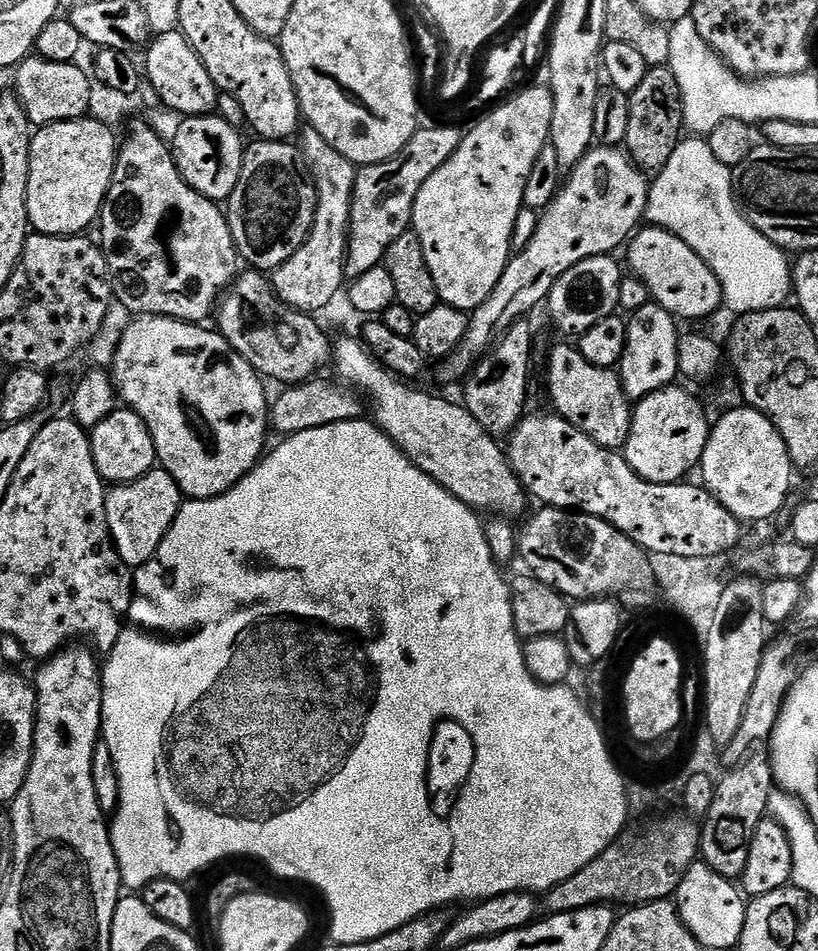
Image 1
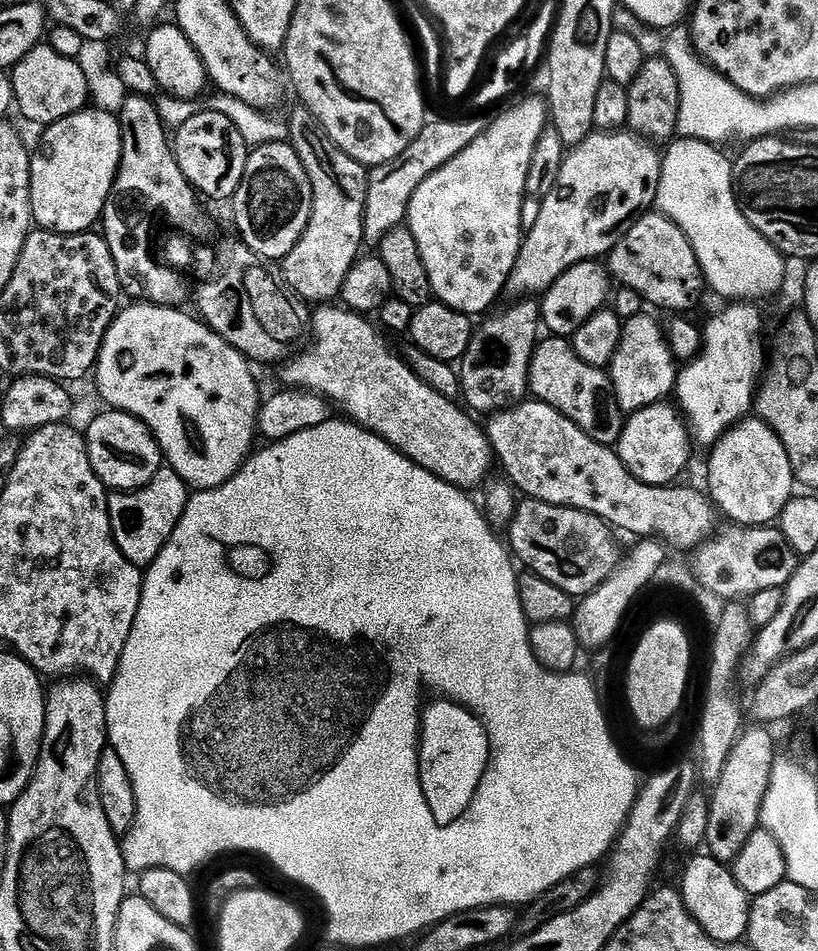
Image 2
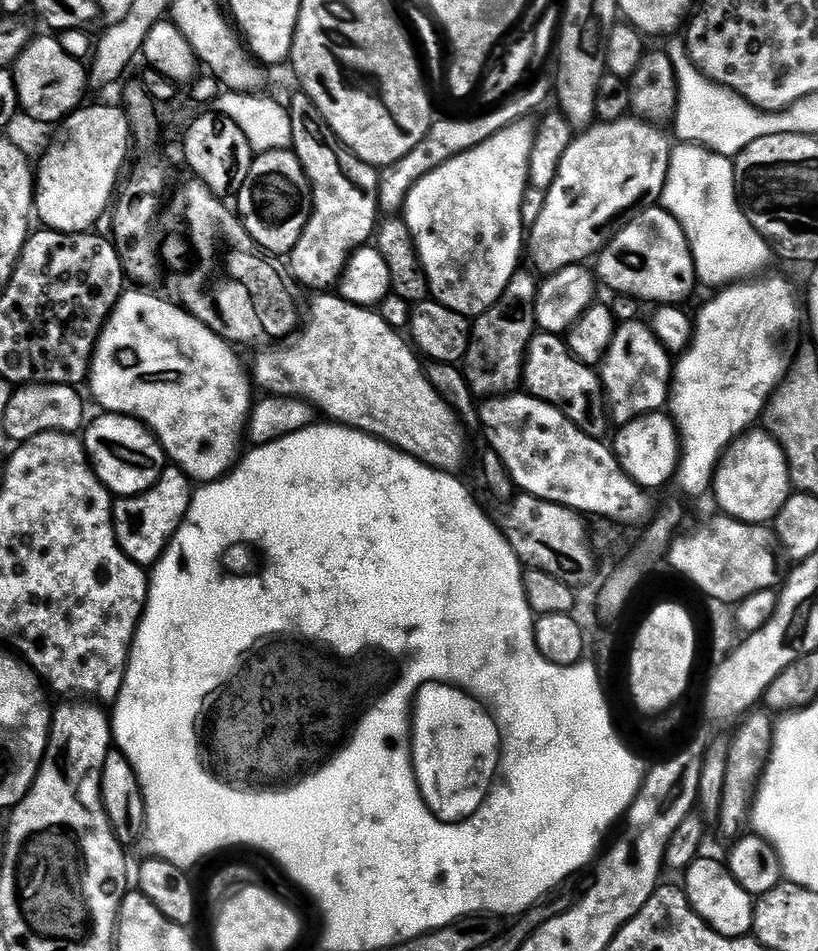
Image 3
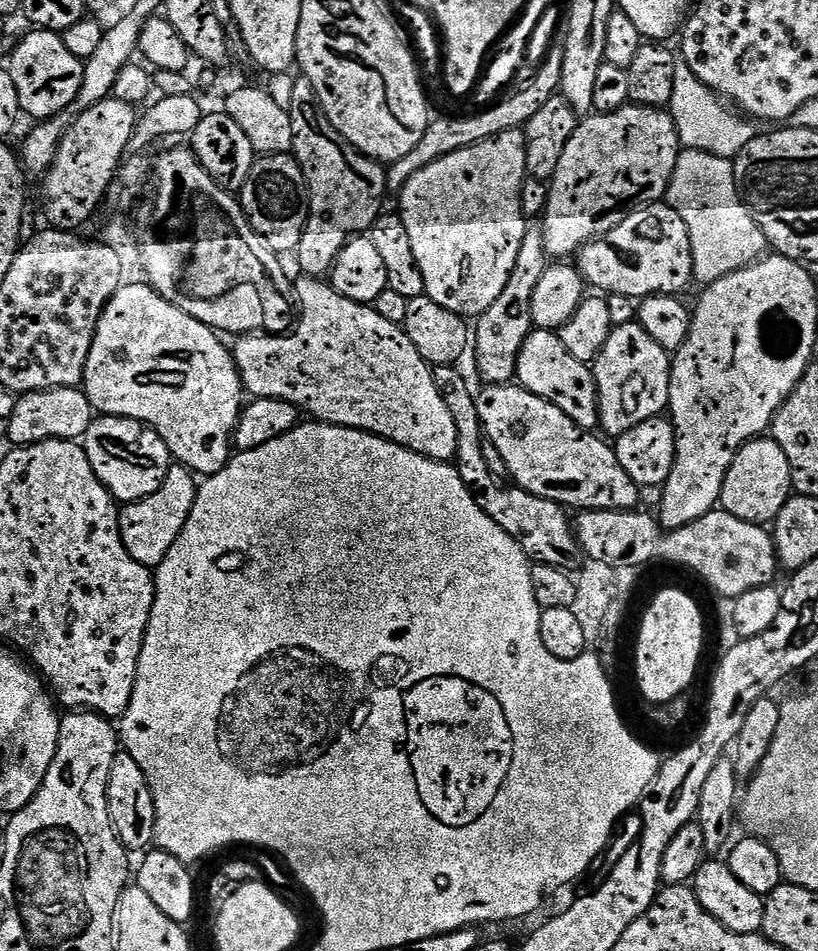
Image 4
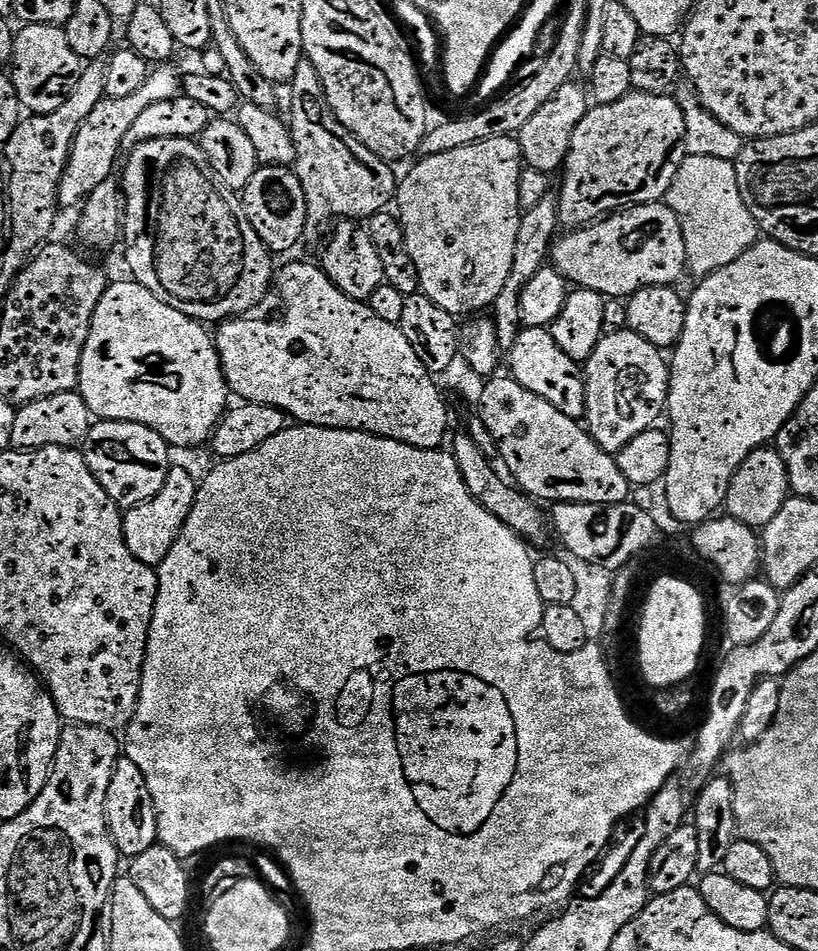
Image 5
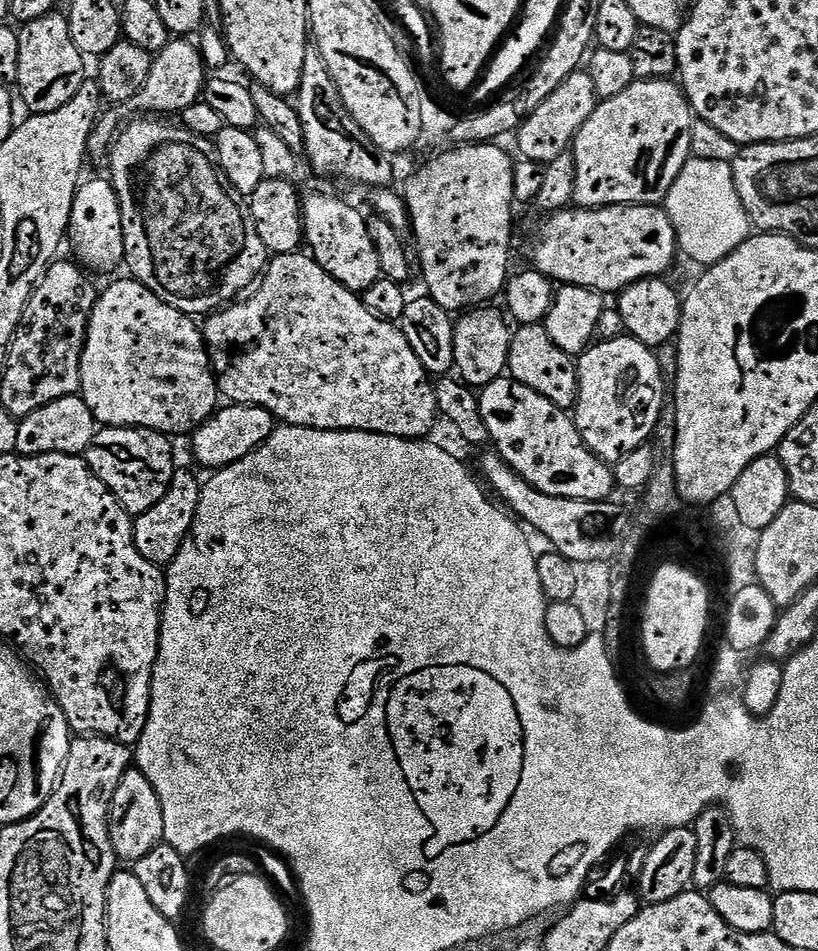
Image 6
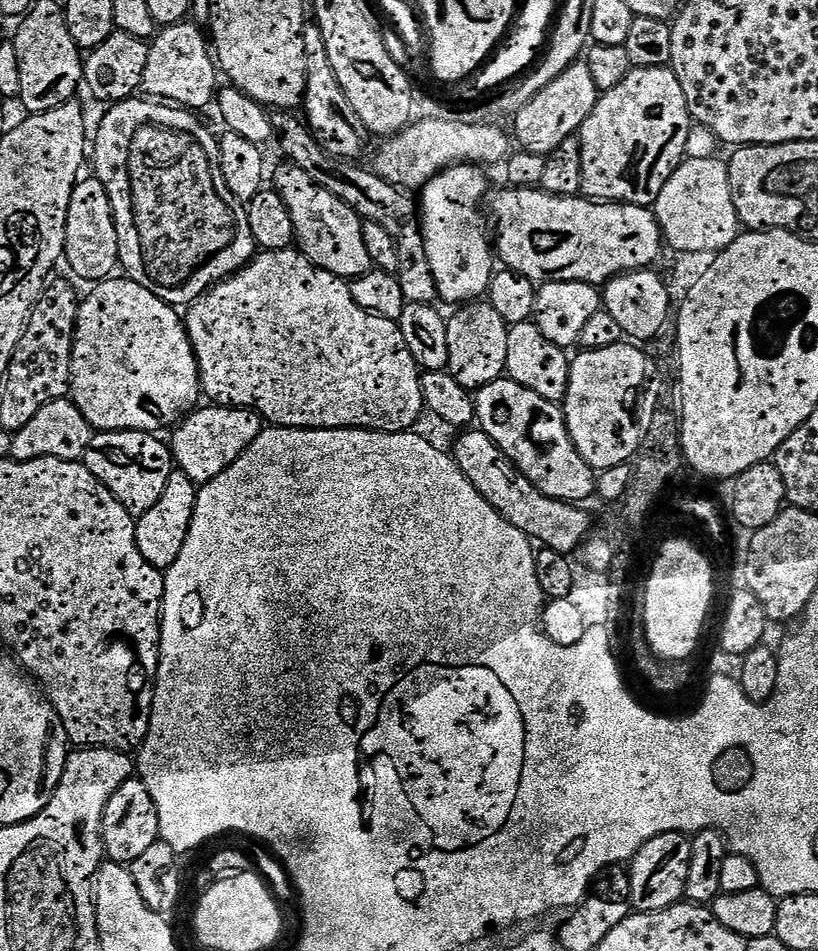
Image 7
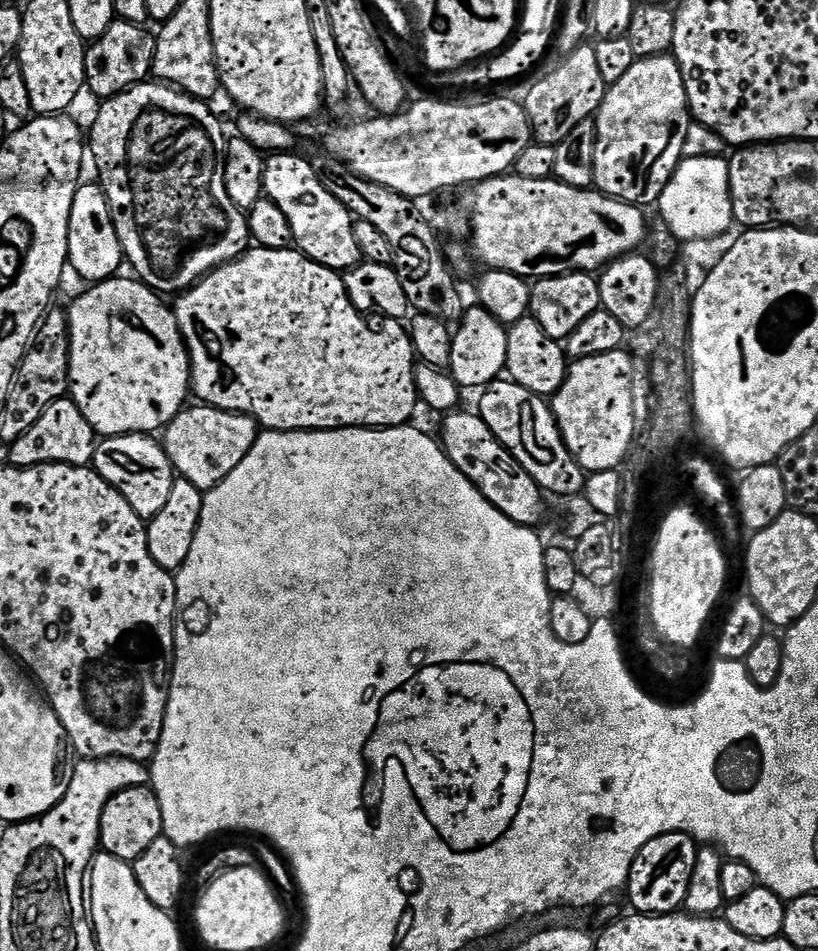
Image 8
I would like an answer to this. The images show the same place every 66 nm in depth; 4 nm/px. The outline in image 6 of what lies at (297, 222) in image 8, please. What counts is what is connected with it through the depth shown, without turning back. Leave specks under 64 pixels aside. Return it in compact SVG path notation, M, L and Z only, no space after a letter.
M304 192L302 196L304 221L304 240L309 244L312 259L317 260L342 286L351 292L362 294L374 282L382 278L380 255L370 238L365 213L360 213L352 204L327 196L324 192Z

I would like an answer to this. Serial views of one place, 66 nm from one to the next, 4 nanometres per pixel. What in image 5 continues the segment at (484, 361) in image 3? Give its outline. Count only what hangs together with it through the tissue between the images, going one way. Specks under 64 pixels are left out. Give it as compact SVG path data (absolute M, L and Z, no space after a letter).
M555 193L542 198L534 209L521 215L518 239L515 243L514 264L511 266L506 285L492 307L492 319L496 325L497 340L501 349L510 350L516 344L517 334L522 330L521 294L528 282L545 267L551 253L551 246L560 223L560 201Z

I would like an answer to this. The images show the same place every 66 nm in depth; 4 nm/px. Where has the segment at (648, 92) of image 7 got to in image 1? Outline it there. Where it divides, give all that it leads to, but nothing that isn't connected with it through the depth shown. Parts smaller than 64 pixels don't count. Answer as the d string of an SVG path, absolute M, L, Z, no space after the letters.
M616 146L593 147L592 151L588 152L567 173L556 197L539 213L540 221L534 230L534 238L530 238L528 245L519 249L509 259L506 270L502 270L502 278L498 278L498 286L494 286L490 298L486 298L486 302L482 302L482 306L475 308L469 315L466 338L462 338L459 348L447 357L443 365L445 378L463 381L489 349L496 344L502 330L521 318L527 317L527 312L534 311L539 304L541 307L547 301L554 282L558 282L558 278L562 278L562 274L566 274L570 266L578 266L578 262L586 258L615 253L615 248L623 249L645 219L648 210L649 187L649 177L632 163L632 158L627 151Z

